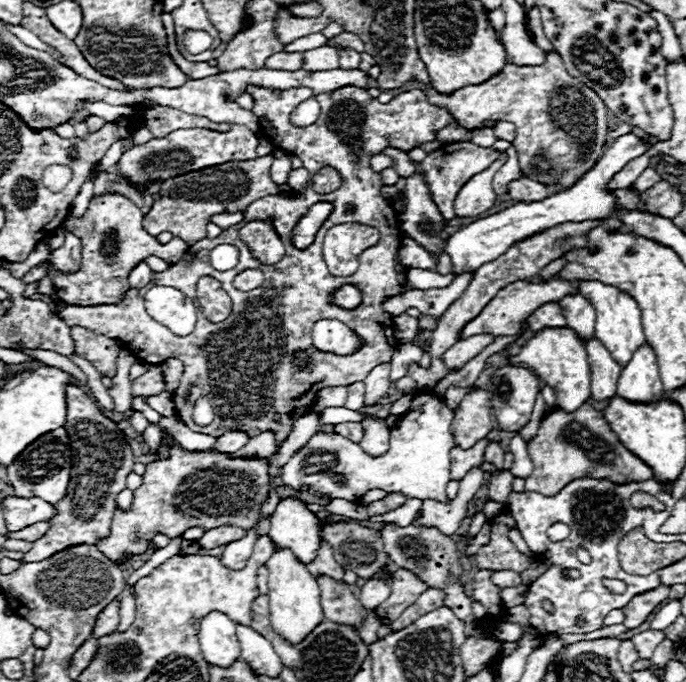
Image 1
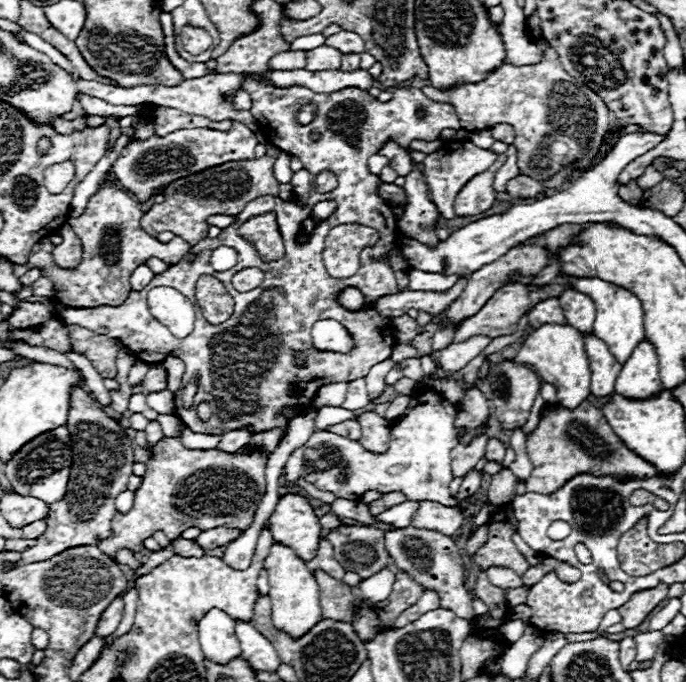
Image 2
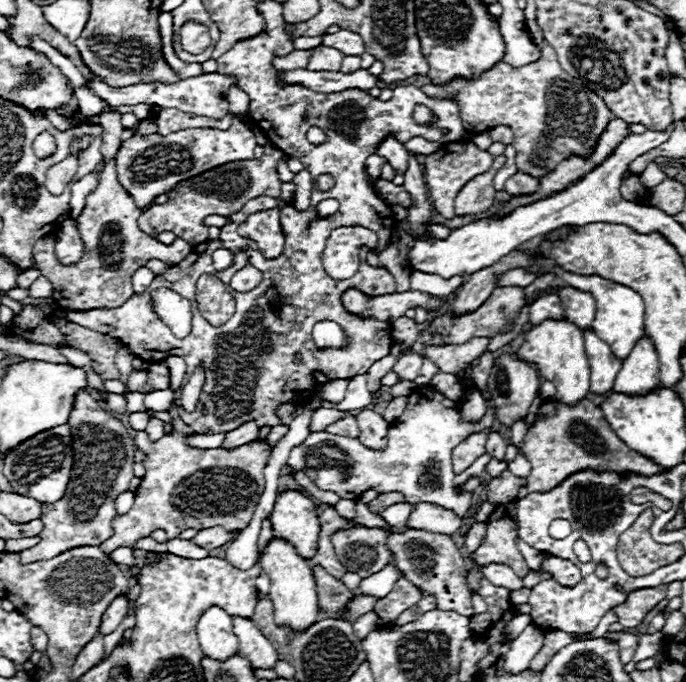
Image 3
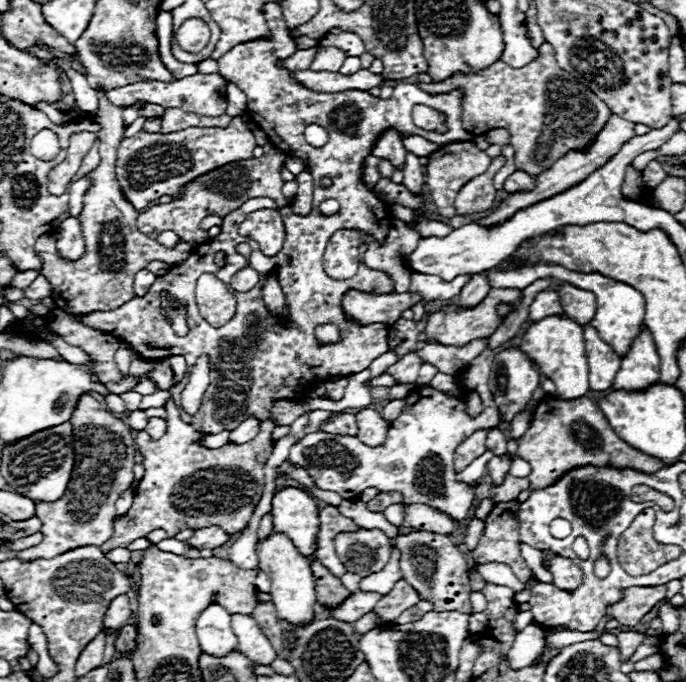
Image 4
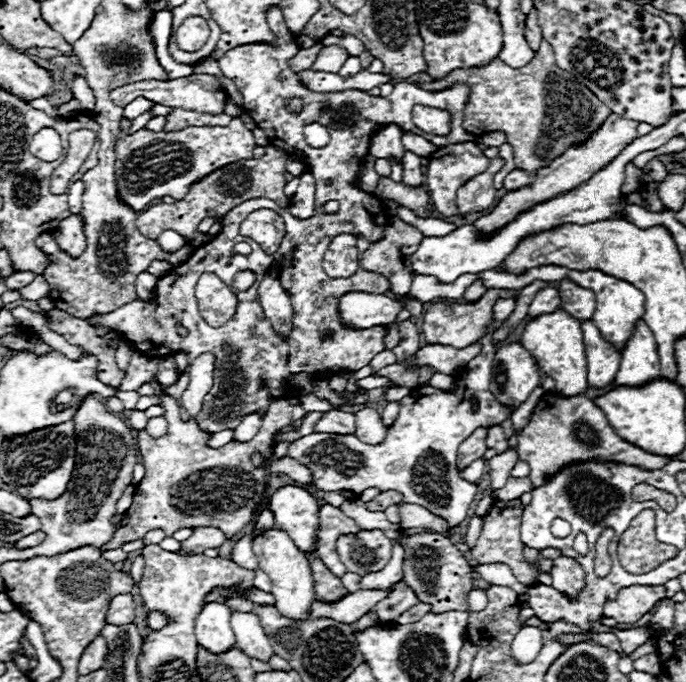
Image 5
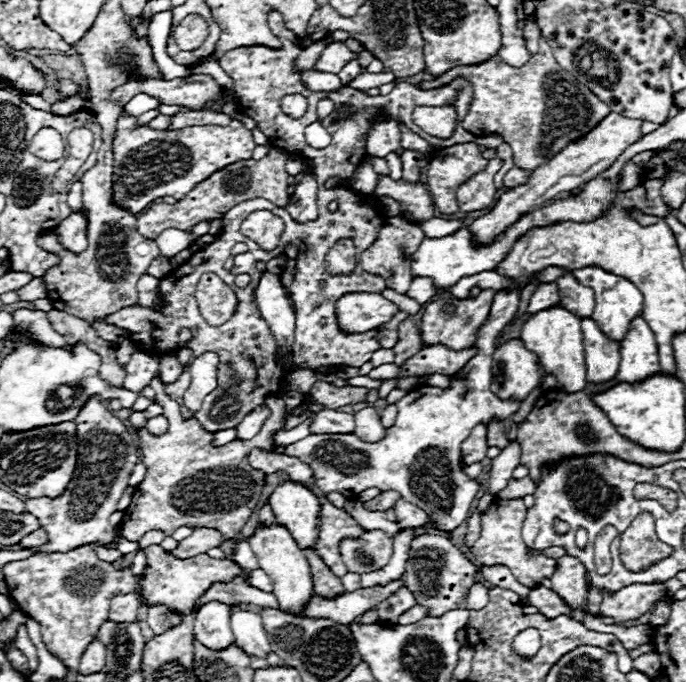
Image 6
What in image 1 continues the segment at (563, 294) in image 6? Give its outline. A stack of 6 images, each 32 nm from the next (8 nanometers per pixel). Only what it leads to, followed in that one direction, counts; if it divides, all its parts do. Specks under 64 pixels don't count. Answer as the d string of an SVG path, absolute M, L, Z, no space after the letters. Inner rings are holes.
M576 294L576 296L566 296L562 302L562 312L566 316L566 324L578 332L578 336L588 342L590 338L594 338L594 322L596 322L596 314L594 308L590 306L590 302Z

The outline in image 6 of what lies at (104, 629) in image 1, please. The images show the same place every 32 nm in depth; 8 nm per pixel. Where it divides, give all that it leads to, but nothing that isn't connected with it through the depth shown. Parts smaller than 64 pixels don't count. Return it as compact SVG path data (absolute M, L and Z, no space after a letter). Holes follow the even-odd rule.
M132 592L132 594L120 594L112 600L110 604L110 614L108 620L120 624L120 622L134 622L138 616L138 608L142 604L142 596Z

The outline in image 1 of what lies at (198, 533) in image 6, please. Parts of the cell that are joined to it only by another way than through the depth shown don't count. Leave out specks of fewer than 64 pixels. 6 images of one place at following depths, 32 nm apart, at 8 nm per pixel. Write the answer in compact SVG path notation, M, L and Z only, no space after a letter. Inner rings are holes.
M218 526L218 528L212 528L208 530L200 540L198 544L206 550L212 550L212 548L218 548L218 546L226 546L234 540L240 540L248 534L248 530L244 528L238 528L238 526Z

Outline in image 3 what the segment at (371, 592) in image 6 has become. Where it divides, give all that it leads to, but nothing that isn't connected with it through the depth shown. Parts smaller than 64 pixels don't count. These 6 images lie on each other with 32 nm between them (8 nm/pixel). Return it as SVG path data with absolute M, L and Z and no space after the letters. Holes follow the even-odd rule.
M356 596L356 598L348 604L346 620L348 620L348 622L352 622L352 620L360 618L362 614L372 612L372 610L374 610L374 604L376 604L376 600L374 600L374 598L370 598L370 596Z

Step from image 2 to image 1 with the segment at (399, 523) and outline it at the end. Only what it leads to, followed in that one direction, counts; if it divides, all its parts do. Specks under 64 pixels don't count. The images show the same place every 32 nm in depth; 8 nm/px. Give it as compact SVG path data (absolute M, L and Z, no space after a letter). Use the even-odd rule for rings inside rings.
M407 499L407 501L390 512L383 515L373 516L369 518L370 522L384 522L384 523L396 523L399 526L408 526L414 520L417 511L422 506L422 500L419 499Z

